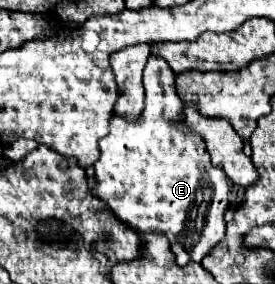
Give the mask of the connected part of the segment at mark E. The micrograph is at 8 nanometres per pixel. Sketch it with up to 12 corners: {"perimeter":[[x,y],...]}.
{"perimeter":[[165,58],[141,122],[113,116],[93,194],[177,262],[225,238],[227,176],[175,122]]}

